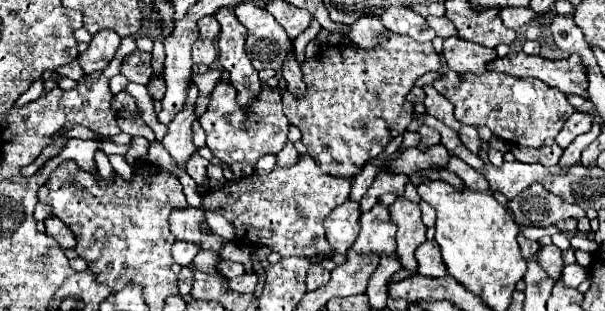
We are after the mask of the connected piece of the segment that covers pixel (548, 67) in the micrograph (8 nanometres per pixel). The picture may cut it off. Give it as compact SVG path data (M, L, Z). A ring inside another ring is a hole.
M511 52L505 58L497 58L489 62L489 70L511 74L517 78L533 76L549 84L551 88L559 88L563 94L575 94L589 100L589 80L585 64L577 54L565 60L545 60L541 56L527 56L523 52Z

